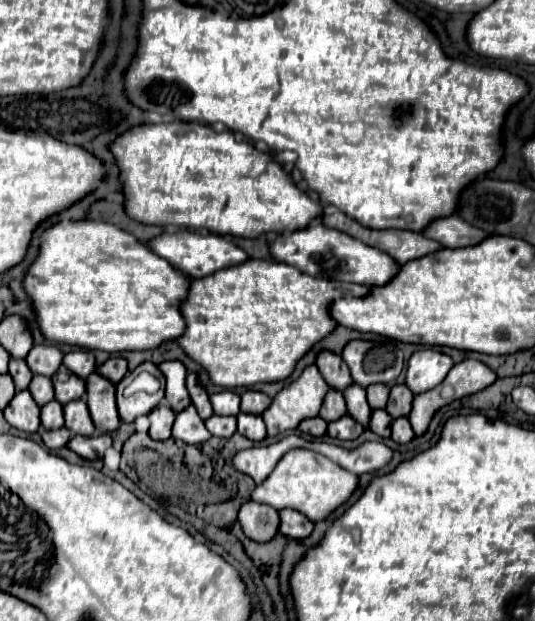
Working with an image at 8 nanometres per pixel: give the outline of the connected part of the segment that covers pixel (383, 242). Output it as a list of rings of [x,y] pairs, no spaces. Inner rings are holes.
[[[323,213],[321,223],[333,229],[339,229],[355,239],[361,239],[365,245],[371,245],[389,257],[395,257],[397,263],[411,261],[411,257],[423,257],[423,253],[429,253],[431,249],[441,249],[443,245],[435,241],[423,241],[419,233],[403,231],[403,229],[387,229],[387,231],[375,231],[359,225],[357,221],[351,221],[343,213]]]

